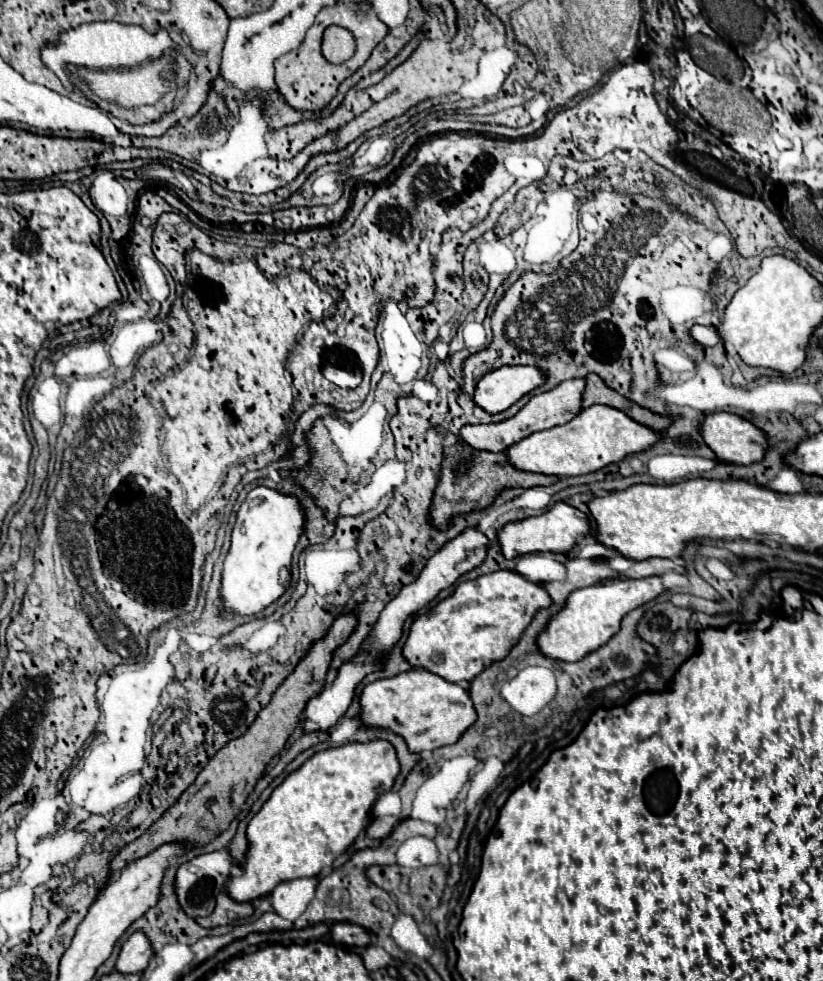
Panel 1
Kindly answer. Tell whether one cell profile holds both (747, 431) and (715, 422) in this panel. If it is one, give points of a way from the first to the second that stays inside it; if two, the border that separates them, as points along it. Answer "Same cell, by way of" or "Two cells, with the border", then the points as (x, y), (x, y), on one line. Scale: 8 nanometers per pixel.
Same cell, by way of (731, 420)

